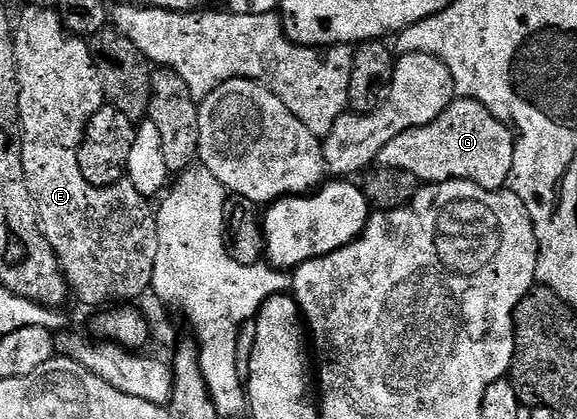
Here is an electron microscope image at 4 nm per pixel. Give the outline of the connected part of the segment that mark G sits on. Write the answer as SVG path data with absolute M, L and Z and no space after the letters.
M459 98L437 120L389 140L381 148L377 162L380 166L413 172L423 184L469 180L486 190L502 190L511 181L515 140L511 127L497 120L489 108L468 98Z

